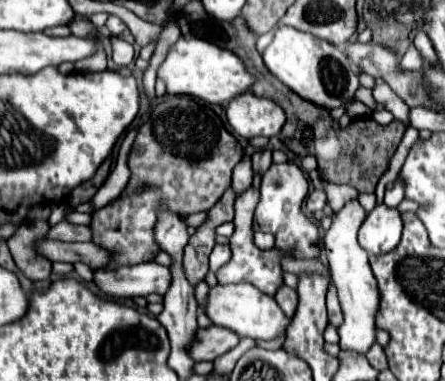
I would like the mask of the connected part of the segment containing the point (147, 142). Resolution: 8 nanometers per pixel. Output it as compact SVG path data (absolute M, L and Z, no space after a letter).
M165 96L159 104L153 106L151 114L141 122L135 142L131 146L127 166L131 170L131 178L117 200L107 204L101 210L93 212L93 220L89 224L93 238L91 242L101 246L111 254L111 260L101 270L115 270L117 266L133 266L141 262L153 262L155 254L161 252L155 240L155 222L161 210L169 210L177 216L195 214L201 210L209 210L229 188L227 178L231 182L233 168L243 160L243 148L227 132L221 118L203 102L191 96Z

